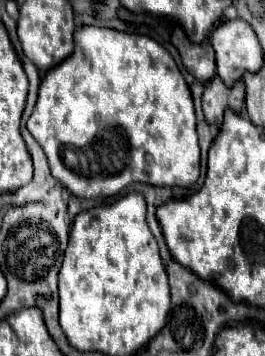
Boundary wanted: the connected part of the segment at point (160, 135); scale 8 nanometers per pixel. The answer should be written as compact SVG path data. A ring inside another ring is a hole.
M104 27L74 31L74 53L42 79L38 103L26 123L48 157L52 175L76 197L110 197L130 183L188 187L200 175L194 101L172 55L154 39Z

